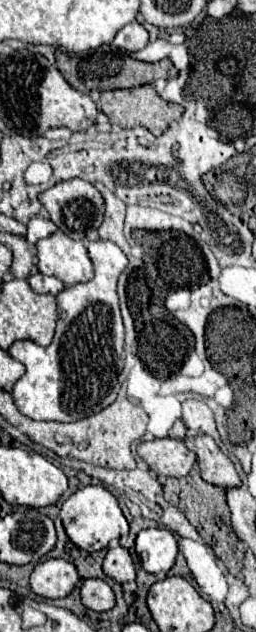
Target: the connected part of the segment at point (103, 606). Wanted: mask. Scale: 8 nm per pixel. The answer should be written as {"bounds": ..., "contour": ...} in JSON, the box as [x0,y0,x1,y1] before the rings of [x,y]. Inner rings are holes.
{"bounds":[81,579,115,611],"contour":[[[87,579],[81,585],[81,601],[93,611],[109,611],[115,607],[115,593],[103,579]]]}

